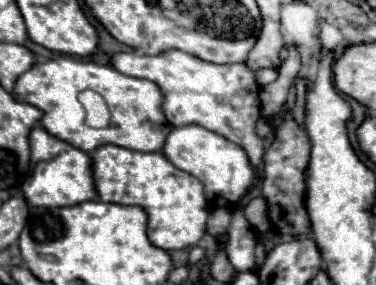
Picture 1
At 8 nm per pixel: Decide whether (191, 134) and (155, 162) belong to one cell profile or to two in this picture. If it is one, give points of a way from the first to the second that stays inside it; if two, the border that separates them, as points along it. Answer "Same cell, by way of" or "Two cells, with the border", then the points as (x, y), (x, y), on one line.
Two cells, with the border (161, 151), (173, 166), (183, 170), (183, 172), (187, 172), (187, 174), (191, 174), (191, 176), (195, 176), (201, 182), (206, 201), (210, 207)

